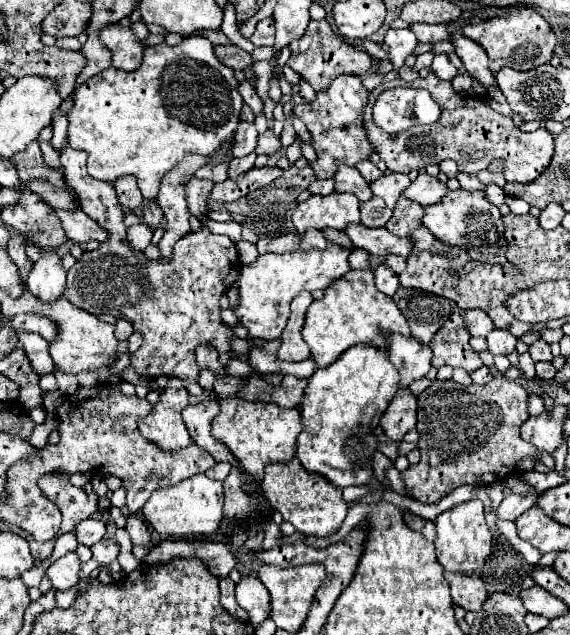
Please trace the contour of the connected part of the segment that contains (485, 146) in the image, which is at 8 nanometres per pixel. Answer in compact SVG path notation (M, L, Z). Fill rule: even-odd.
M429 72L427 78L417 78L413 82L405 82L405 80L397 78L393 82L379 84L369 94L369 102L363 112L363 124L367 128L367 138L369 138L371 146L381 156L381 160L387 164L387 168L391 172L401 172L401 174L409 174L411 170L421 170L429 164L441 164L447 158L457 162L459 172L477 174L481 170L487 170L487 166L493 160L503 160L503 164L505 164L503 174L505 174L507 182L533 182L547 168L547 164L551 162L551 156L553 156L553 136L545 128L539 128L529 134L521 132L511 122L509 116L493 112L491 106L483 98L475 98L469 94L467 96L457 94L453 90L453 86L449 82L439 80L435 76L435 72ZM393 86L415 86L415 88L429 90L431 96L435 98L435 102L443 108L443 116L431 126L417 126L417 128L409 128L403 132L395 132L395 134L387 134L383 130L379 130L373 122L371 108L377 100L377 96L383 90L393 88Z

